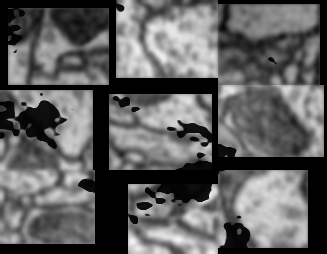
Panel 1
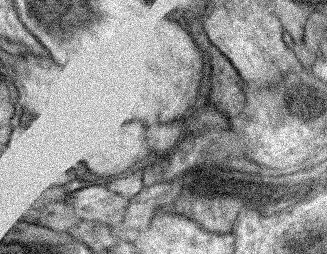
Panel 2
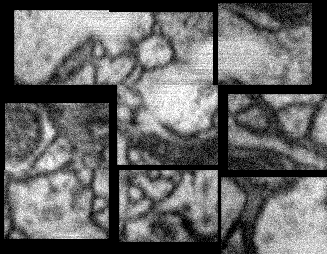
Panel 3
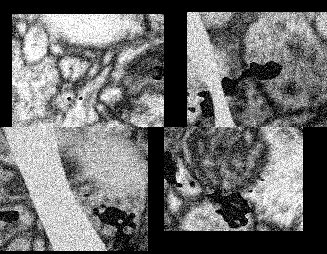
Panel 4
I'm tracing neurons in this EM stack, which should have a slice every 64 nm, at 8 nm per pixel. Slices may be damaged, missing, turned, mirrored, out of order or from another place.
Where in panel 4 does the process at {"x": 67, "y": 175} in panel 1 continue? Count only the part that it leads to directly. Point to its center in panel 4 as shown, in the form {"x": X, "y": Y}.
{"x": 62, "y": 102}

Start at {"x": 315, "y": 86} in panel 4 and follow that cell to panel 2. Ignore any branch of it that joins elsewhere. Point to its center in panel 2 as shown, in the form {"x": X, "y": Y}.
{"x": 248, "y": 43}

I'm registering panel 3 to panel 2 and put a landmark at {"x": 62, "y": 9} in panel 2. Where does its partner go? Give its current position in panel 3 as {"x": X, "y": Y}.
{"x": 16, "y": 132}

